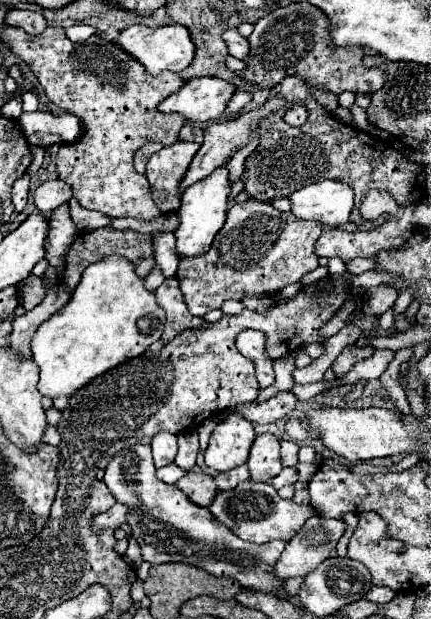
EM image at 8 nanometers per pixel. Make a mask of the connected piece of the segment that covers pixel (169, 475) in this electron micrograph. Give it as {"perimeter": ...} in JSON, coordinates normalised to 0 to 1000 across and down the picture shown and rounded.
{"perimeter":[[[392,748],[392,751],[374,754],[374,758],[364,758],[364,771],[369,771],[374,777],[383,777],[383,780],[406,780],[425,764],[429,764],[429,761],[420,761],[406,748]]]}

